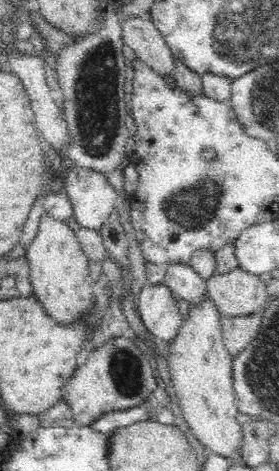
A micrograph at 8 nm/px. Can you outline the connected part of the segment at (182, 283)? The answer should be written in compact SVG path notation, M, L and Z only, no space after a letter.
M169 262L165 266L165 279L162 284L188 304L199 304L206 296L207 284L190 264Z

